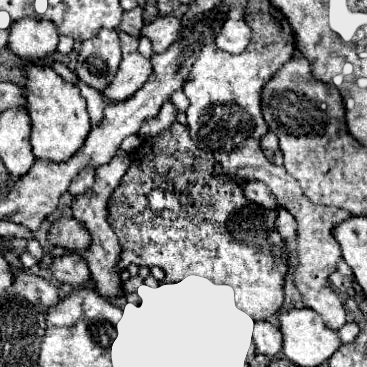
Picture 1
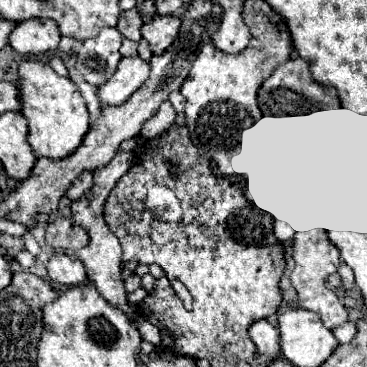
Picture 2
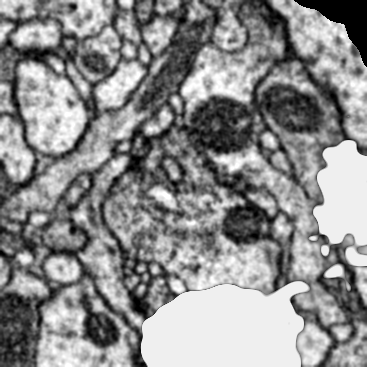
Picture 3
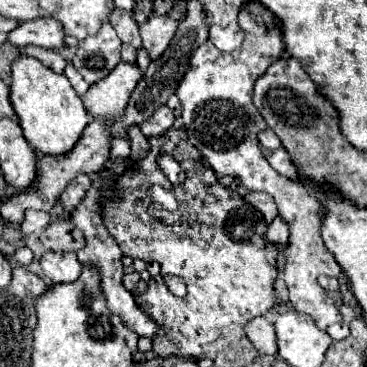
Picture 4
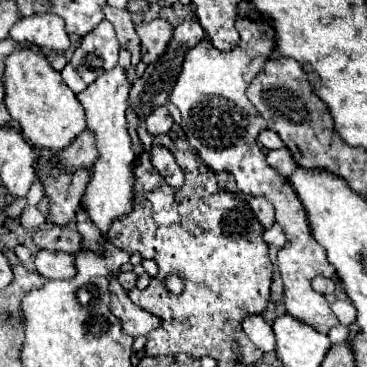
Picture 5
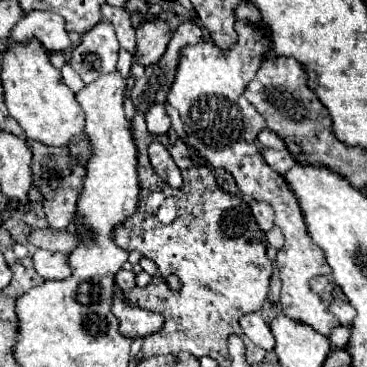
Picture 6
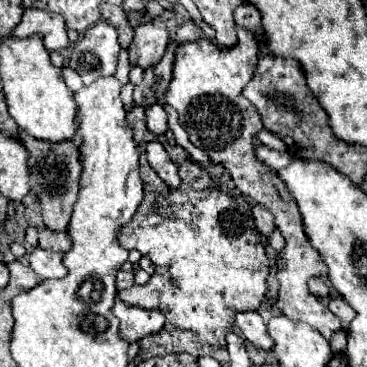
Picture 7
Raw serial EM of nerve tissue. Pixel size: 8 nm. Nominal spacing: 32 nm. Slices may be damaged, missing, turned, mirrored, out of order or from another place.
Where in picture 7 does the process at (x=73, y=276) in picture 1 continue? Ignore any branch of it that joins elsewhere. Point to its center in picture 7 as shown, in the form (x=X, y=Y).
(x=49, y=265)

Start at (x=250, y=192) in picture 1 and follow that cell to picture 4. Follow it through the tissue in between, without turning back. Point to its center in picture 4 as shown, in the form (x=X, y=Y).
(x=262, y=202)

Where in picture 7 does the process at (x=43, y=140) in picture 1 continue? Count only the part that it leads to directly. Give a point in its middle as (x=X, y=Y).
(x=37, y=95)

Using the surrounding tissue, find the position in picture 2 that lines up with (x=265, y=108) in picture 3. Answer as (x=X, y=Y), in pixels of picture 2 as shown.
(x=265, y=108)

